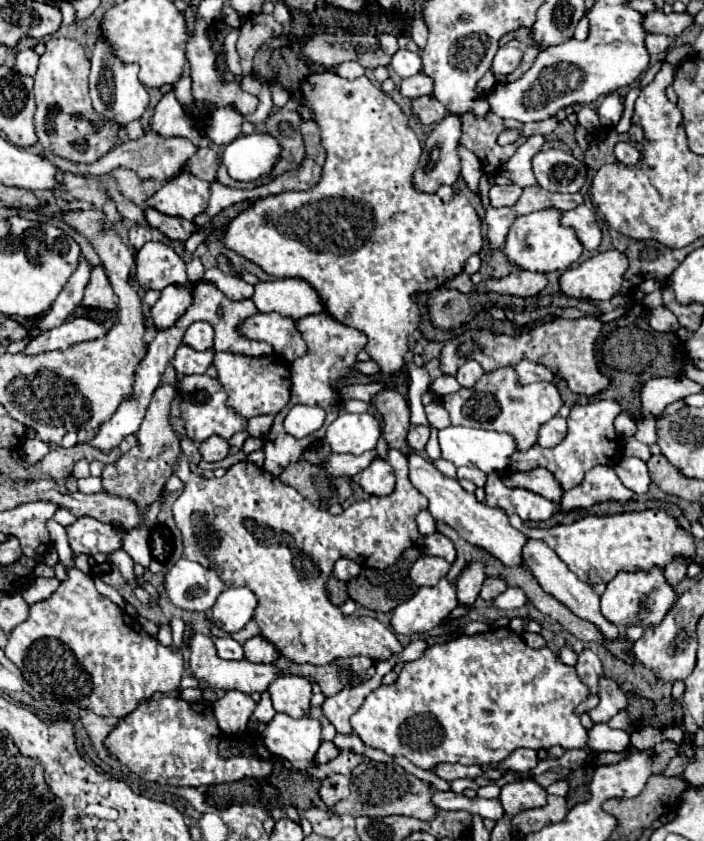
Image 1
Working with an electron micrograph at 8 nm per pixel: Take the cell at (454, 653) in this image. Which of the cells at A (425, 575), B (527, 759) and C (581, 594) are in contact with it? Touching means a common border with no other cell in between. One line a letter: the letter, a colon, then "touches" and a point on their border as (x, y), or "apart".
A: apart
B: touches (513, 751)
C: apart

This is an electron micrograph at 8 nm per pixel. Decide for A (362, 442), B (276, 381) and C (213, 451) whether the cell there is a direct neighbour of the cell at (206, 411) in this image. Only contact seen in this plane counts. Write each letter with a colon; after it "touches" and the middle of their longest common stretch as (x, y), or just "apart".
A: apart
B: touches (228, 400)
C: touches (213, 435)

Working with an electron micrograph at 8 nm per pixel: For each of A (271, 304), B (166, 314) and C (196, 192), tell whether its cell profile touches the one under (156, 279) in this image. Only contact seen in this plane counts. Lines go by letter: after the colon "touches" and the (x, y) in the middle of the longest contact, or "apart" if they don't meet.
A: apart
B: touches (175, 283)
C: apart

